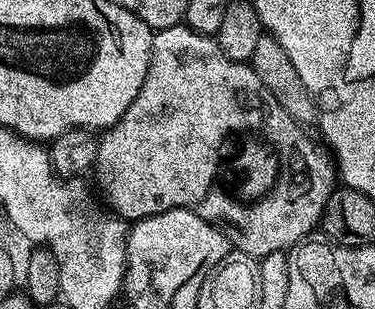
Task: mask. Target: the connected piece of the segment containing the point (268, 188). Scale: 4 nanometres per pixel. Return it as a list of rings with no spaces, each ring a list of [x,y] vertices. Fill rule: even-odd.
[[[185,23],[155,32],[152,55],[148,63],[148,75],[144,79],[144,87],[140,87],[140,95],[132,99],[132,107],[128,107],[128,111],[115,125],[101,134],[98,143],[98,154],[94,160],[92,173],[93,176],[98,176],[98,185],[103,193],[101,196],[104,201],[104,196],[106,196],[105,204],[110,212],[127,223],[142,221],[145,217],[151,217],[169,209],[187,209],[200,215],[200,219],[204,219],[209,225],[215,225],[239,253],[247,253],[249,257],[261,259],[273,253],[289,251],[299,241],[307,240],[313,234],[310,233],[313,229],[319,228],[324,207],[336,188],[335,162],[331,154],[321,144],[316,145],[313,139],[307,136],[307,130],[290,117],[278,115],[274,125],[269,125],[266,122],[266,112],[272,109],[272,105],[264,96],[261,81],[254,74],[251,66],[241,61],[228,59],[223,53],[218,52],[217,48],[206,49],[206,45],[208,45],[207,38],[189,29]]]

